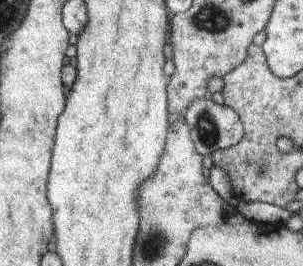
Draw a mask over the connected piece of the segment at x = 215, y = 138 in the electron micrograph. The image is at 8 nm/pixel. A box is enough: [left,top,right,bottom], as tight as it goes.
[182,97,245,155]

